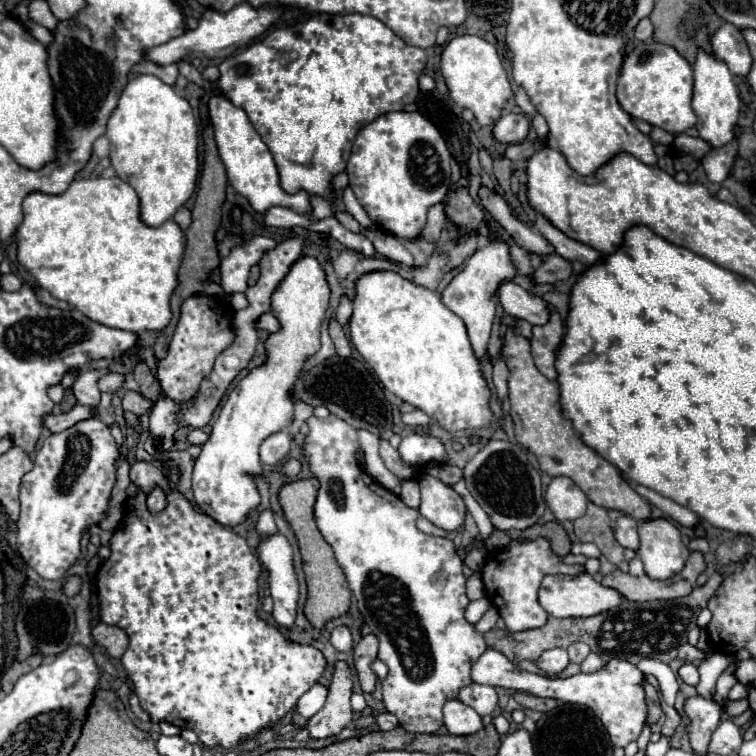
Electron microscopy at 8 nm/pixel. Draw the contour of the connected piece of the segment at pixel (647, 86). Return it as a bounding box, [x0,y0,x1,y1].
[616,40,696,134]

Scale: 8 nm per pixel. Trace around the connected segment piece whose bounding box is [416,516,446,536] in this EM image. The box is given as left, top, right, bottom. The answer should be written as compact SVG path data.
M420 516L420 518L418 518L416 526L418 526L418 530L420 530L420 532L424 532L424 534L432 534L432 536L446 536L446 532L444 532L442 528L436 528L430 520L424 520L424 516Z

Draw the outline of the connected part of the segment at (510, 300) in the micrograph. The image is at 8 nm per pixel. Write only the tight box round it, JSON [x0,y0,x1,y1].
[498,282,548,324]

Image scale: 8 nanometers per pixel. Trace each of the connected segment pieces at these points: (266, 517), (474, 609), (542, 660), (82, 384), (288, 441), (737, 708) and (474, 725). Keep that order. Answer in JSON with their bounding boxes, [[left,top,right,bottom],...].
[[258,510,278,536],[466,598,490,624],[536,648,568,676],[72,370,100,410],[260,430,292,466],[724,698,748,718],[444,698,482,736]]

